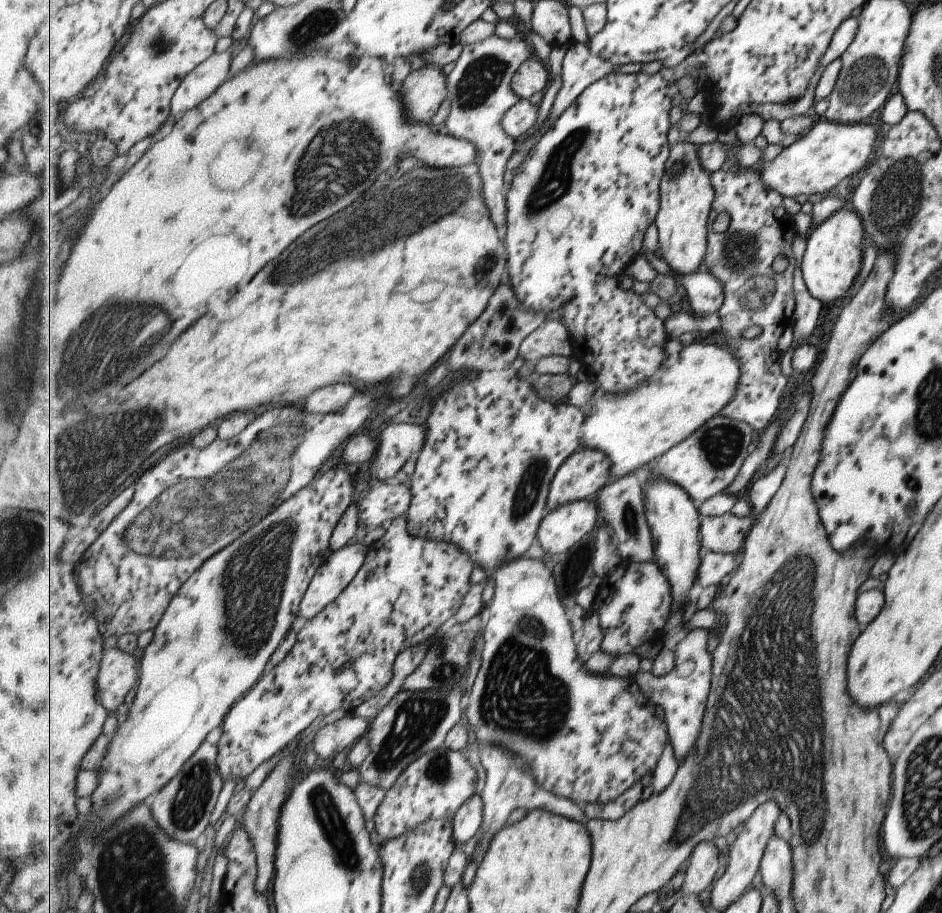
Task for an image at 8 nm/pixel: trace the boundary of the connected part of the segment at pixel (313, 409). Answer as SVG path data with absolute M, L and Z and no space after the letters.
M332 384L308 396L301 409L308 413L334 413L345 408L357 392L355 384Z

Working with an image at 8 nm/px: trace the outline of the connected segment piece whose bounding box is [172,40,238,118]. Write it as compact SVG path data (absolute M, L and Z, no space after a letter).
M234 41L226 51L214 53L183 79L172 100L172 114L175 118L183 118L186 112L207 100L229 79L231 58L233 58L237 41Z

